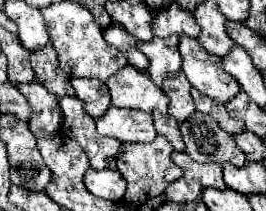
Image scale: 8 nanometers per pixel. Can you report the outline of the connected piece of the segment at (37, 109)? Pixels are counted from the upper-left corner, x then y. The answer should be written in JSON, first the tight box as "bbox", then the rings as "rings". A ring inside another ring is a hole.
{"bbox":[19,82,61,138],"rings":[[[39,82],[19,84],[19,92],[29,100],[31,118],[29,128],[35,138],[51,138],[61,128],[61,110],[57,98],[49,94]]]}

